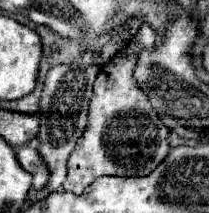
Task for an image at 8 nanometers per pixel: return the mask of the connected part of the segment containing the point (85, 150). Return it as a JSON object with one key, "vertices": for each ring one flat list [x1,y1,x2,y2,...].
{"vertices":[[144,22,138,32,136,46,124,46,108,64,100,68,94,82,94,96,90,100,88,124,68,158,68,176,62,188,66,192,82,194,100,176,148,176,168,154,170,130,164,126,148,96,134,78,134,66,142,50,152,50,156,44,156,30]]}

